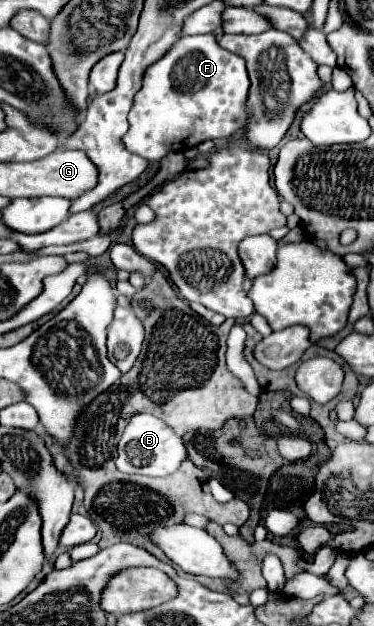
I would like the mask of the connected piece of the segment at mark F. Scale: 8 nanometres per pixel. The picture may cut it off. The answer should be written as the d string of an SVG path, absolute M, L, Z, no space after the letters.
M213 34L183 36L163 60L157 60L143 78L143 88L137 92L133 108L129 112L129 132L123 136L123 144L129 152L143 156L149 162L159 162L169 152L183 152L205 140L229 138L237 130L247 126L249 114L245 110L245 100L249 94L249 76L245 70L245 60L237 54L221 48Z

